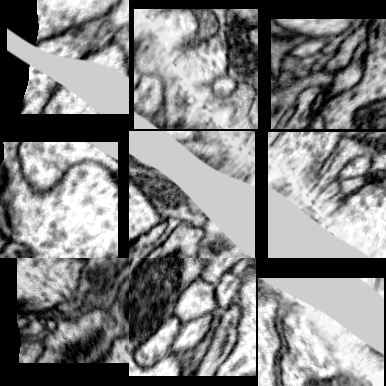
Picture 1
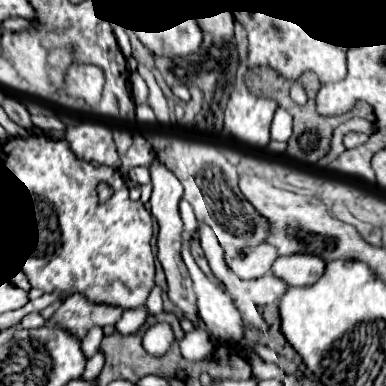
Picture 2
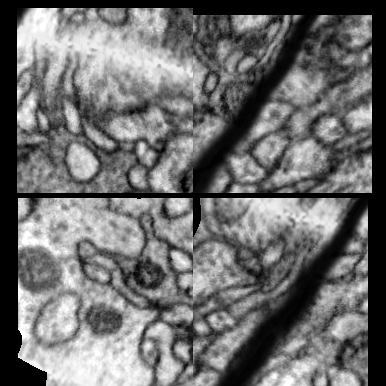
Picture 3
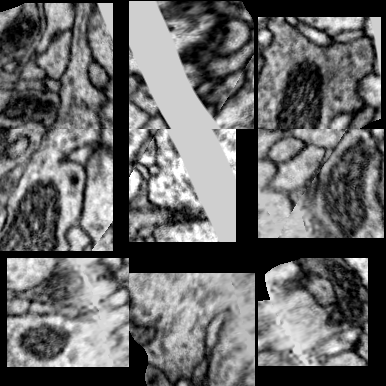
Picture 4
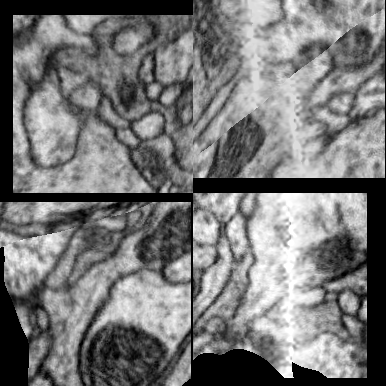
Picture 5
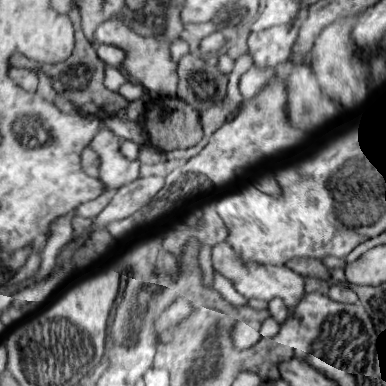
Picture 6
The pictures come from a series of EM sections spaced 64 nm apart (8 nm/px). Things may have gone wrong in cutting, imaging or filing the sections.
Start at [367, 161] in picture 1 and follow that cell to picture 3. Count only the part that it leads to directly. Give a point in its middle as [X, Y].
[269, 152]

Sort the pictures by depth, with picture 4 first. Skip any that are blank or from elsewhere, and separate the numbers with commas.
4, 6, 3, 2, 5, 1

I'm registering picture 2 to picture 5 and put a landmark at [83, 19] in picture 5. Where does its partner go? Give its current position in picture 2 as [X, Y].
[330, 69]

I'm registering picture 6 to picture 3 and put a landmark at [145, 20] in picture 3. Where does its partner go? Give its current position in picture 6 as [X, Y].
[306, 196]

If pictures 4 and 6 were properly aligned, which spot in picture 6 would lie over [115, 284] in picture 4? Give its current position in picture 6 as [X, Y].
[127, 125]

